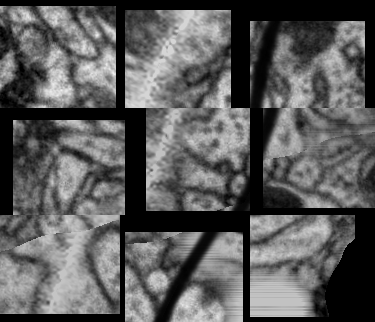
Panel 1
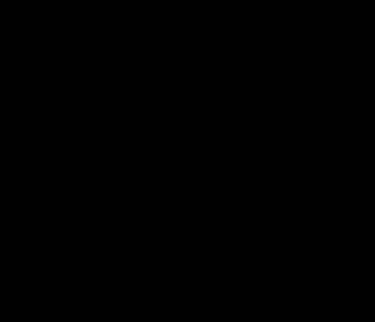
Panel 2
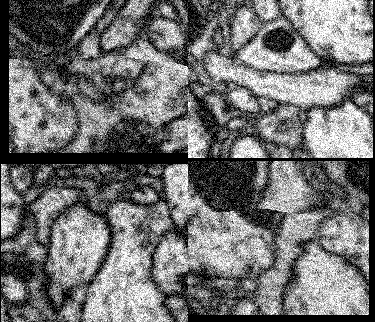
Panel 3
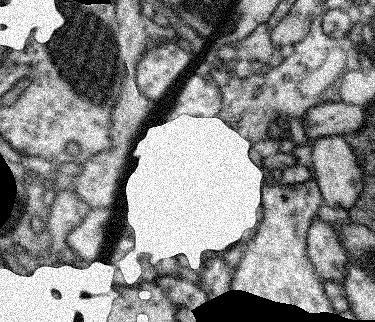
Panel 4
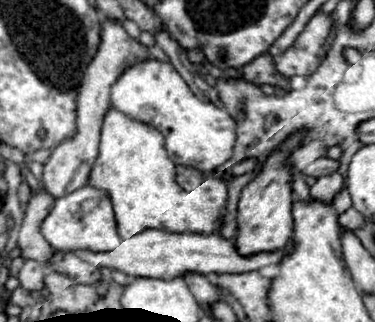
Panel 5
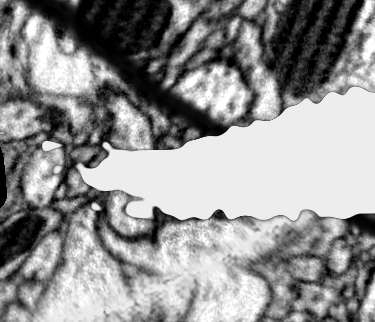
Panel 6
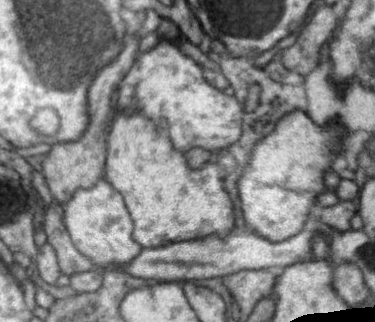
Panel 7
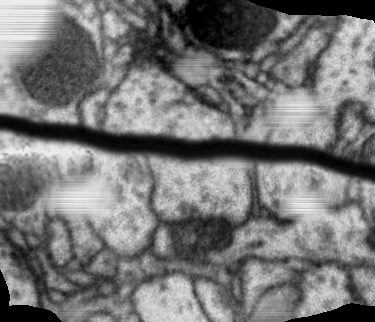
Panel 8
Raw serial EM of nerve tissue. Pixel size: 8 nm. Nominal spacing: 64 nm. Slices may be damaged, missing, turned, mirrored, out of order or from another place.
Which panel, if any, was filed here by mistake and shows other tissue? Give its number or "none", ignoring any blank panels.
none

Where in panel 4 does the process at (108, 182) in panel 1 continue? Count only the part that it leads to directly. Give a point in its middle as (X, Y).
(297, 175)

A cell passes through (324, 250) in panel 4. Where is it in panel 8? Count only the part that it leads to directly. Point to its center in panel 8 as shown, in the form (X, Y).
(367, 285)

